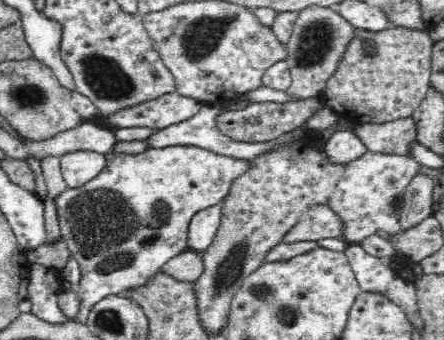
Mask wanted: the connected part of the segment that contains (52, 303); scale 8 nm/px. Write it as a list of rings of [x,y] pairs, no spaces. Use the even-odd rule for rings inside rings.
[[[30,264],[26,284],[27,298],[32,302],[31,313],[50,324],[65,324],[72,320],[59,306],[58,275],[55,268]]]

